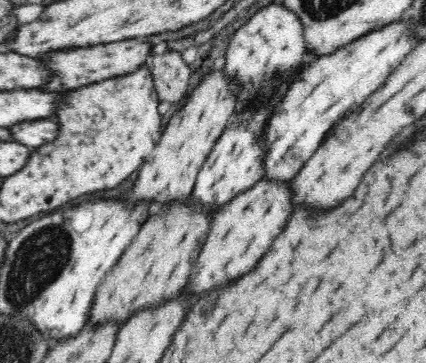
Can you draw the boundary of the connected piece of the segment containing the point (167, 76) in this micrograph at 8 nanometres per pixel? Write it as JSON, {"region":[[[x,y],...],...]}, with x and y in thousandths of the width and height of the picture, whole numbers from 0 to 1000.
{"region":[[[394,138],[385,152],[364,154],[352,185],[376,278],[394,278],[401,289],[418,287],[441,256],[446,185],[432,171],[427,149]]]}

